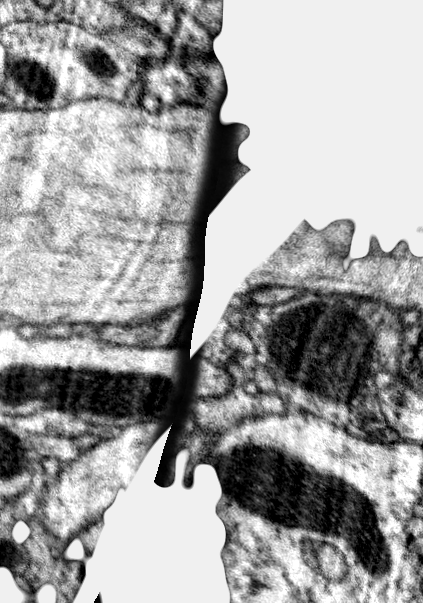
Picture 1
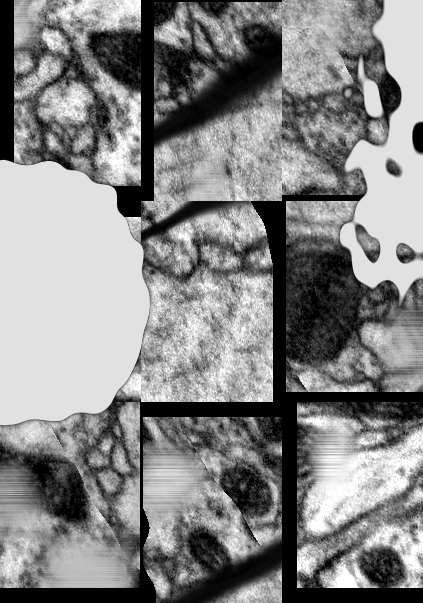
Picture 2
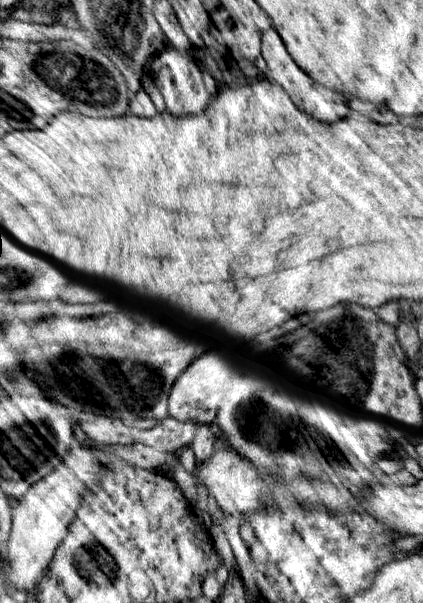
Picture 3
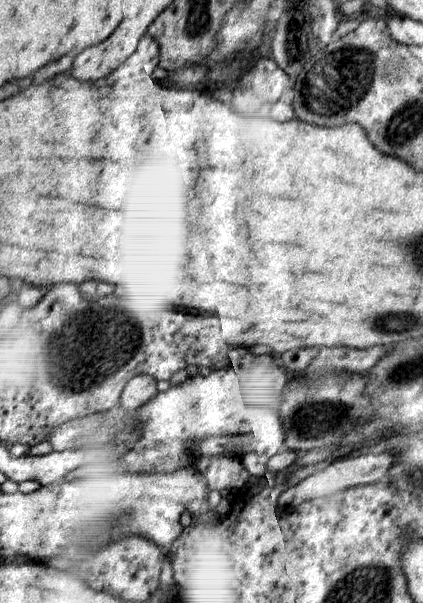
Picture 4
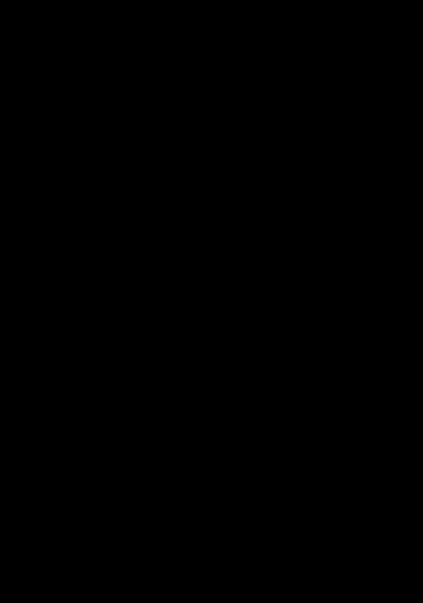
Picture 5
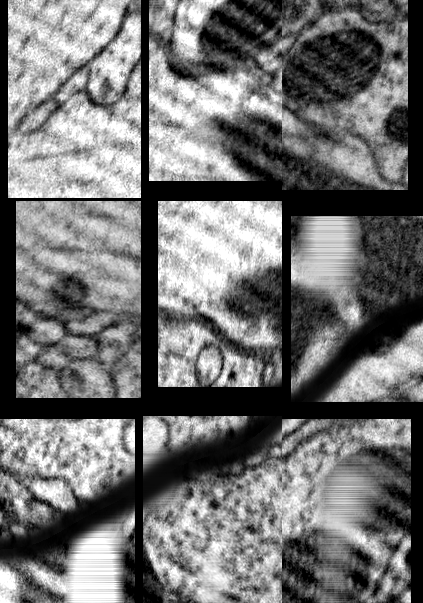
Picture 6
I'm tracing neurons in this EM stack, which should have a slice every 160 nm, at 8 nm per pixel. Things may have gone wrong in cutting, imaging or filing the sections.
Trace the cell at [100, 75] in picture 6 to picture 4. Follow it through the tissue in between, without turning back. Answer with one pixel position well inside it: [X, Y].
[97, 61]

